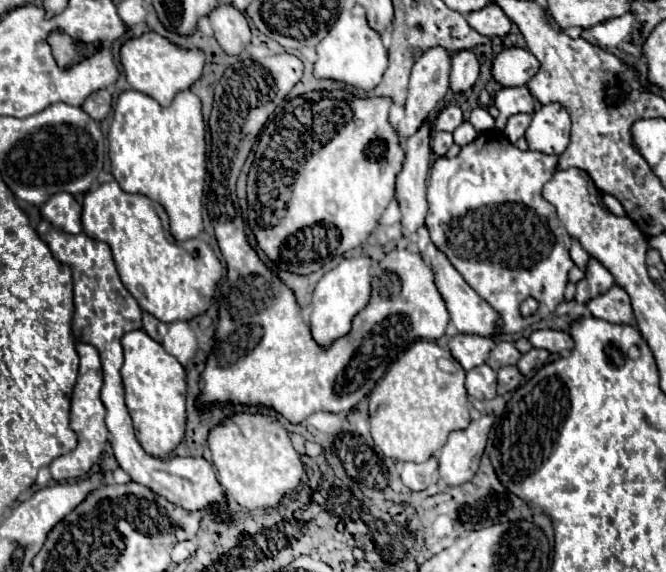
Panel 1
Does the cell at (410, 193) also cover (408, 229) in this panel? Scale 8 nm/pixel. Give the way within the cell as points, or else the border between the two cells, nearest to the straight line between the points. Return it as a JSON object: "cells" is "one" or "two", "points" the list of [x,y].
{"cells":"one","points":[[416,211]]}

